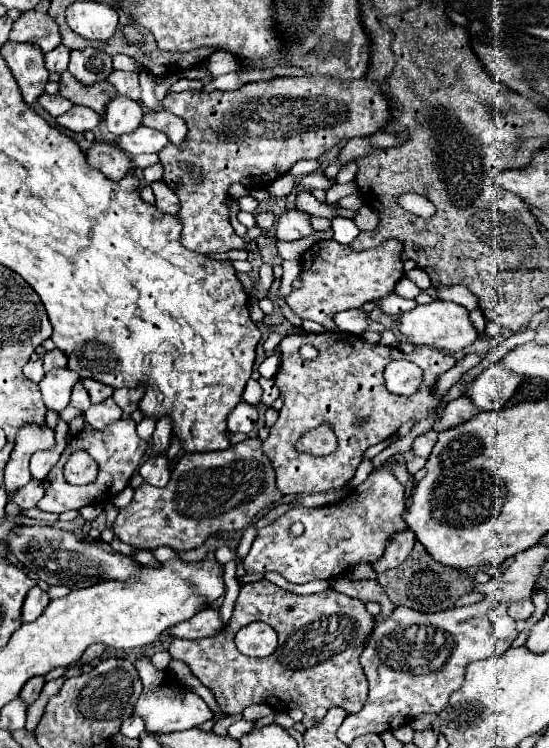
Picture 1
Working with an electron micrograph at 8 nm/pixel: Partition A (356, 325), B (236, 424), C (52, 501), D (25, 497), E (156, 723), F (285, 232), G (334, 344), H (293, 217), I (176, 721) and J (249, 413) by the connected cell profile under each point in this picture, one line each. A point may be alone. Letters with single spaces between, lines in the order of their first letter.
A
B J
C
D
E I
F H
G

